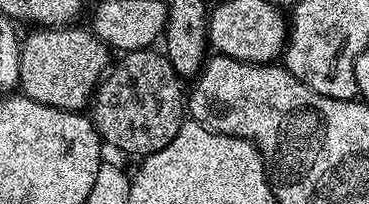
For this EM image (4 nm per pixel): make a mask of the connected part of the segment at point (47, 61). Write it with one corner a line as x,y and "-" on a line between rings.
38,28
24,36
18,49
21,95
65,112
82,112
91,103
98,81
111,67
112,52
93,31
83,28

